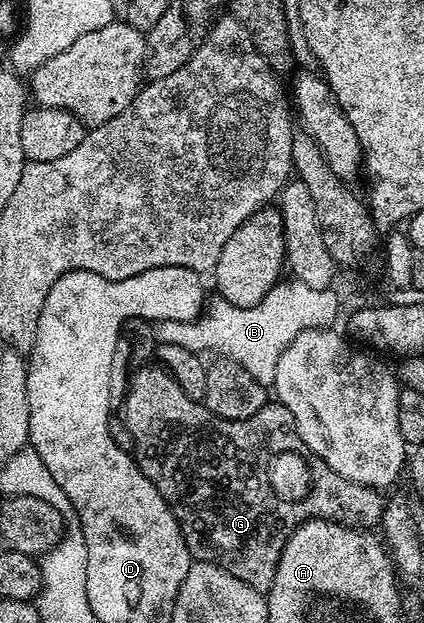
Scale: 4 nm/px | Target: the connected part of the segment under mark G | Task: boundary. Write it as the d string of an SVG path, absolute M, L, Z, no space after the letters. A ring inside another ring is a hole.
M160 366L151 367L138 367L138 372L130 378L129 389L125 392L123 419L134 439L132 455L139 470L173 509L179 522L179 530L194 561L211 562L227 570L227 574L239 578L239 582L247 582L247 586L251 586L257 592L268 594L273 585L281 551L291 531L289 528L277 528L277 504L281 504L283 500L289 502L301 496L305 498L303 506L307 510L319 510L329 514L339 512L339 516L357 516L361 518L361 522L380 525L381 516L385 512L386 497L378 489L356 484L342 476L335 478L333 488L333 482L327 482L327 474L321 476L325 463L304 442L299 442L298 439L293 444L287 444L285 438L285 442L279 444L277 426L291 419L291 410L287 410L287 406L279 402L267 402L251 418L224 420L211 414L211 410L206 408L202 401L187 398L187 394L183 394L179 382L175 382L170 372L166 372ZM317 486L323 486L323 490L319 492ZM289 490L293 490L295 494L285 494ZM329 490L335 490L335 500L321 500L327 498L327 494L333 498L333 492Z

